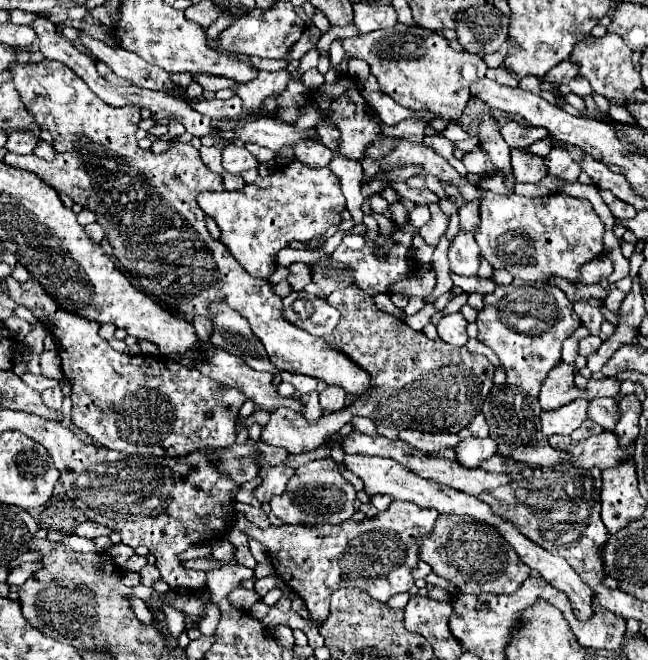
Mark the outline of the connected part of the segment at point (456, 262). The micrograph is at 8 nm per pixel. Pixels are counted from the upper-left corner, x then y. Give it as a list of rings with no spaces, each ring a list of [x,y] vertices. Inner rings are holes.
[[[458,231],[448,249],[450,271],[458,275],[476,275],[480,265],[480,249],[474,235],[468,231]]]

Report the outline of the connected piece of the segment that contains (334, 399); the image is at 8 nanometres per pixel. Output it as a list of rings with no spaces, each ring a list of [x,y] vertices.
[[[326,387],[320,393],[320,407],[324,413],[334,413],[340,411],[344,407],[344,397],[346,391],[342,387]]]

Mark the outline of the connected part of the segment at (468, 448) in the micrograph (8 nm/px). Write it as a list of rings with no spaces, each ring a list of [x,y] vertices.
[[[470,437],[470,439],[460,441],[460,445],[456,447],[458,461],[464,467],[470,467],[470,469],[480,467],[482,461],[486,461],[486,459],[490,459],[494,455],[498,455],[496,453],[496,443],[490,437],[486,437],[486,439],[472,439]]]

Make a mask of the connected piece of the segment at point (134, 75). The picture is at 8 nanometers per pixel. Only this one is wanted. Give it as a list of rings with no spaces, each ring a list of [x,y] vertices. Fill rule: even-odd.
[[[80,33],[80,39],[92,51],[94,59],[104,61],[118,77],[130,81],[134,87],[164,91],[166,95],[176,93],[176,83],[160,67],[152,67],[152,63],[146,63],[138,55],[132,55],[122,47],[110,47],[102,41],[90,39],[84,33]]]

